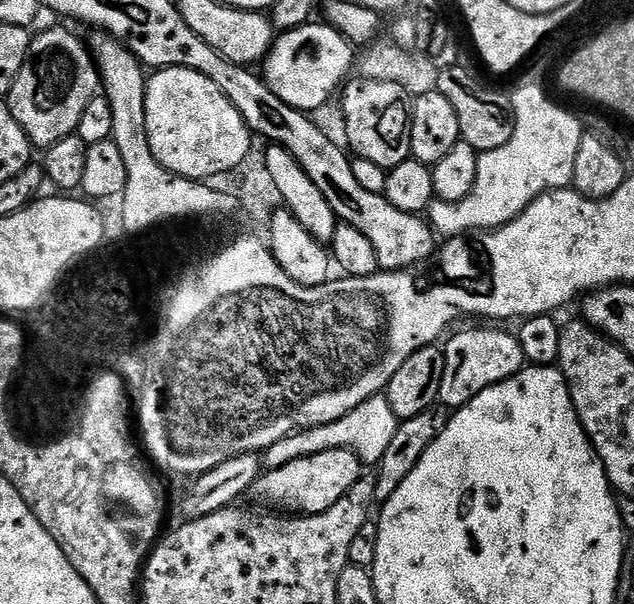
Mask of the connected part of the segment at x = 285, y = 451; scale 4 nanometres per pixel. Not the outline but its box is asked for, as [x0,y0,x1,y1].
[263,394,399,469]

